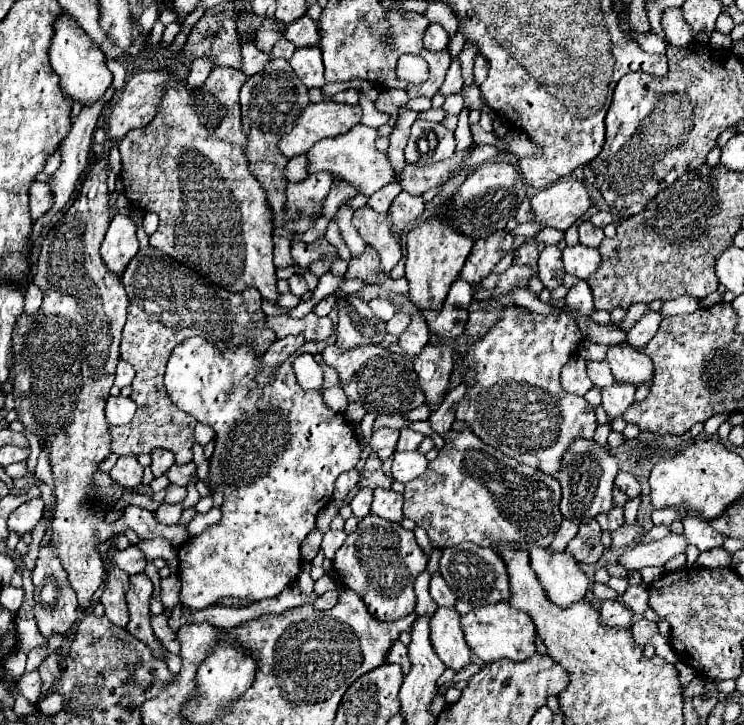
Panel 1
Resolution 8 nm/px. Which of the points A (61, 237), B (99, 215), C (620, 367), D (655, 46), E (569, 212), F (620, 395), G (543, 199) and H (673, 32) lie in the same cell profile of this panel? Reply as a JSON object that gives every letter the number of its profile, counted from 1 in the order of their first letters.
{"A":1,"B":1,"C":2,"D":3,"E":4,"F":5,"G":4,"H":6}

